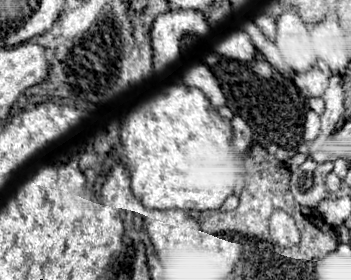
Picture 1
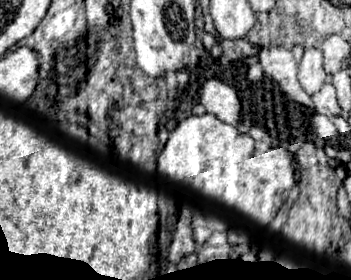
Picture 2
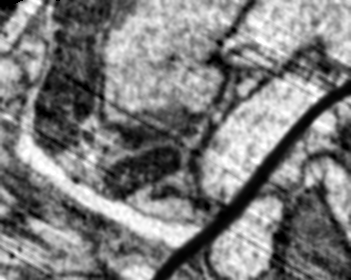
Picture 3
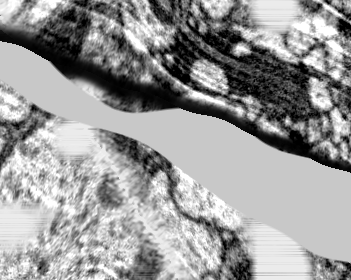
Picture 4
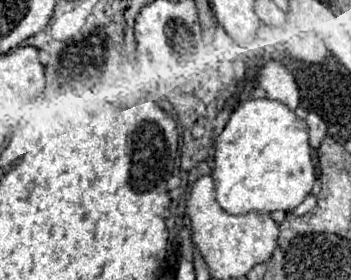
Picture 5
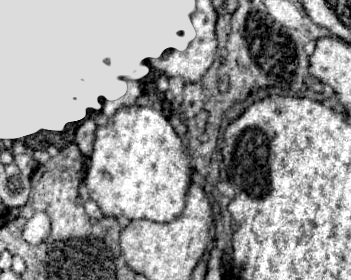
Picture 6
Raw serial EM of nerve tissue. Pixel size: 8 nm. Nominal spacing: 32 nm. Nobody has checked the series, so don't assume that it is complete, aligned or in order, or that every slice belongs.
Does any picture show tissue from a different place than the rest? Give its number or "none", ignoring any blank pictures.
3

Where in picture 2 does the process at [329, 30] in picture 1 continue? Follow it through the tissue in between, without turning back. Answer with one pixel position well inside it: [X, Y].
[335, 50]

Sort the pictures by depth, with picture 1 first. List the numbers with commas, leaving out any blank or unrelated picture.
1, 6, 5, 4, 2

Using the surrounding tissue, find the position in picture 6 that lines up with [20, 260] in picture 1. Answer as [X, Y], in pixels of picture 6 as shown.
[336, 274]

